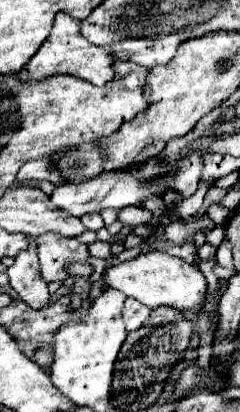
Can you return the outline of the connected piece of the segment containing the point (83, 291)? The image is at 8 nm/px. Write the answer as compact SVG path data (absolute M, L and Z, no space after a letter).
M75 278L73 292L79 294L79 296L85 300L82 307L87 306L87 303L89 303L90 306L90 302L87 300L87 296L89 296L89 288L91 288L91 286L89 286L89 278Z

